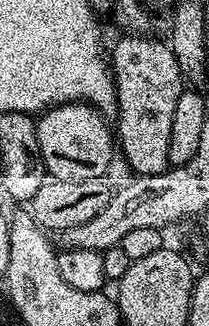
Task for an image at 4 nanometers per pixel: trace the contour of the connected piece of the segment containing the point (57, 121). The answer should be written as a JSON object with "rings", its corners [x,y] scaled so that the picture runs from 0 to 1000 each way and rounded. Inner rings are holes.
{"rings":[[[316,313],[206,340],[172,380],[172,414],[215,525],[278,552],[498,546],[545,482],[541,390],[502,353],[416,313]]]}

